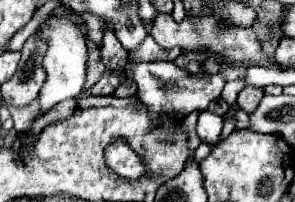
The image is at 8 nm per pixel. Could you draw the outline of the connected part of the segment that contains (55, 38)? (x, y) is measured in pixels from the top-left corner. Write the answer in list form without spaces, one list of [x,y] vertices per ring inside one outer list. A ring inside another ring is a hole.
[[[61,18],[61,20],[47,20],[41,24],[41,36],[45,40],[49,40],[49,50],[45,54],[45,70],[47,70],[47,80],[39,92],[39,106],[41,112],[39,116],[47,114],[51,108],[55,108],[61,100],[67,98],[75,98],[85,84],[85,68],[87,68],[87,46],[85,46],[85,34],[81,32],[81,28],[69,20],[69,18]]]

